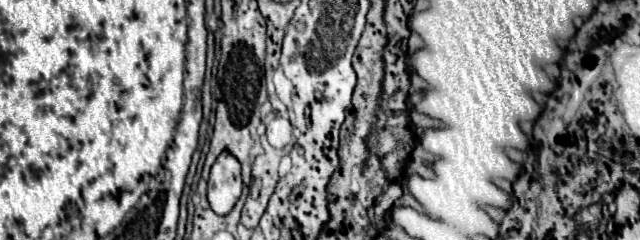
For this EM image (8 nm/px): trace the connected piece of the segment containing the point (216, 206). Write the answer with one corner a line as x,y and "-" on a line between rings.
224,152
218,156
210,172
210,180
208,180
210,208
220,216
226,216
228,212
232,212
240,194
242,194
240,164
236,158

